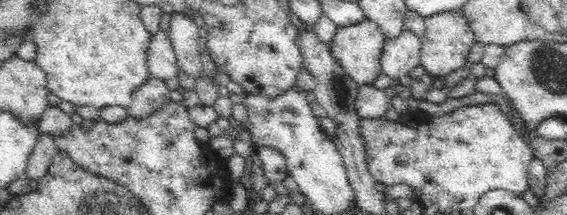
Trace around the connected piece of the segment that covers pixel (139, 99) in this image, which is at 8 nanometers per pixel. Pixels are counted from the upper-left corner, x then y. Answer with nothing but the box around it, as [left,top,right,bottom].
[126,76,170,122]

